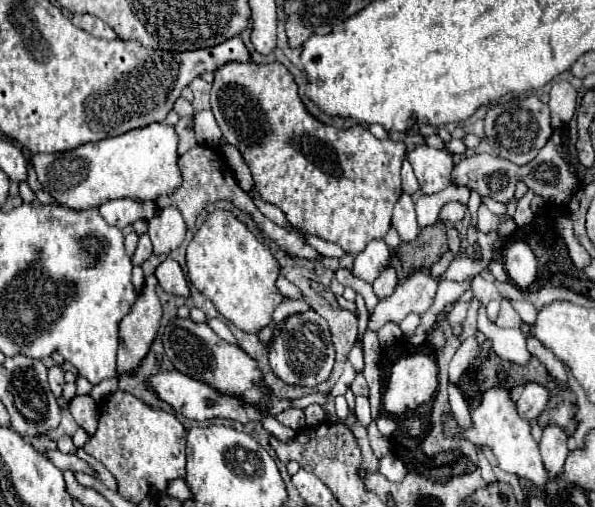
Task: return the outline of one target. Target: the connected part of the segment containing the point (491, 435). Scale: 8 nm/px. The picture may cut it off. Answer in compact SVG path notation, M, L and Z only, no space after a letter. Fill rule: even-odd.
M504 388L488 390L482 396L482 404L472 410L472 420L474 420L474 426L470 430L462 430L456 424L456 420L452 418L452 414L446 416L444 418L446 436L464 434L474 446L490 446L494 456L496 456L496 460L498 460L498 466L504 472L516 474L520 478L526 478L526 480L534 482L540 488L546 486L548 470L544 470L544 464L542 464L542 458L540 458L540 450L538 450L538 442L530 434L530 424L516 414L516 406L510 400L510 392L508 390L504 390Z

